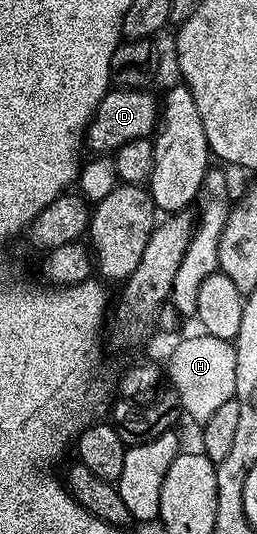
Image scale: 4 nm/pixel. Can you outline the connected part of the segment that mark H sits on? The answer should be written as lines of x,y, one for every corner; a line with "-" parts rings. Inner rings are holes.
204,332
183,339
173,350
169,364
165,366
169,378
177,392
180,409
189,414
190,418
204,425
211,420
211,415
220,405
236,397
235,370
237,368
237,350
234,343
219,340

